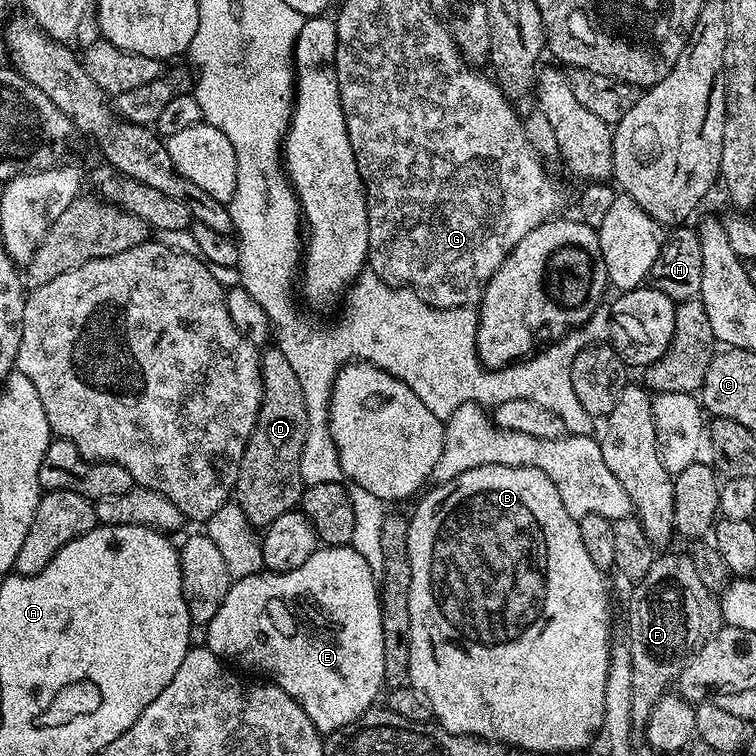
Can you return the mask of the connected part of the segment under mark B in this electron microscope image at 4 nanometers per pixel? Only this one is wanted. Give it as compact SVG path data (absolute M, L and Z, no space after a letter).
M491 464L466 470L444 484L429 487L416 502L416 509L410 512L408 521L408 553L412 571L408 684L427 702L431 715L436 715L433 716L435 723L459 736L478 736L513 748L524 749L527 744L576 744L581 750L587 749L592 735L595 732L597 735L604 726L606 670L610 666L614 639L612 608L608 605L605 573L594 566L590 554L586 554L579 523L567 512L566 506L562 506L562 494L558 494L554 482L550 482L542 470Z

